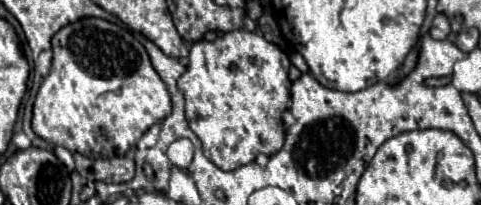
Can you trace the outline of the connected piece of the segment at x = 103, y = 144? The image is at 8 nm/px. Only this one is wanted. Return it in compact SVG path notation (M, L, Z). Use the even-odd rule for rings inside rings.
M79 19L63 27L51 41L53 67L43 79L33 105L33 131L69 151L77 151L85 157L121 157L125 155L141 135L155 123L163 121L171 113L171 99L164 81L153 69L145 47L123 25L109 23L105 19Z

